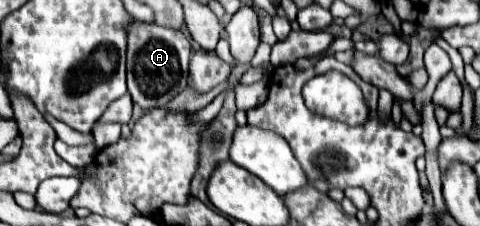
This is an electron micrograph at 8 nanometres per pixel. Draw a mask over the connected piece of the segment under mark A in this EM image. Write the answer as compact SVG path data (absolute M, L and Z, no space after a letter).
M132 20L128 24L128 60L126 60L128 92L132 96L132 102L138 104L142 110L152 110L162 108L168 100L180 94L186 88L190 54L192 54L190 42L184 38L180 30Z

